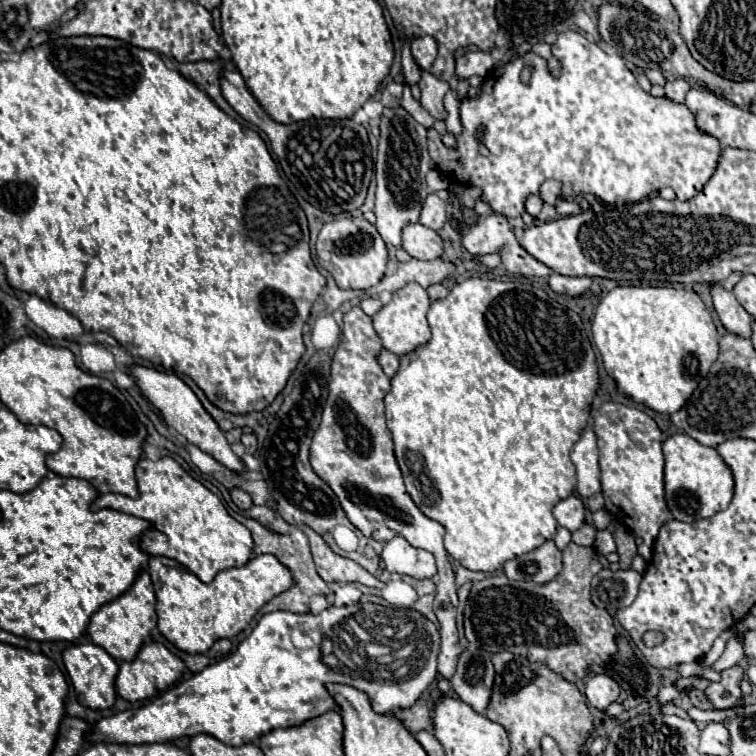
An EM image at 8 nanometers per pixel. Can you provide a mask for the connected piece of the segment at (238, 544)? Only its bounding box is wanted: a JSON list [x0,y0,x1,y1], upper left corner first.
[92,456,252,582]

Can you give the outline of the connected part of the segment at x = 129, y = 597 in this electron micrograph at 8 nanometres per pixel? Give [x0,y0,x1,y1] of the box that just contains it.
[88,572,156,662]

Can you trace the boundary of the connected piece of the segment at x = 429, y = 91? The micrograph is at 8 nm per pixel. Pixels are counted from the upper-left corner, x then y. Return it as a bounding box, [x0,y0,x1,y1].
[420,72,450,120]

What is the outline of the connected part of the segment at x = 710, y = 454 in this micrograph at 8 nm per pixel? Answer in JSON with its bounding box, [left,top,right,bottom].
[662,434,734,522]

